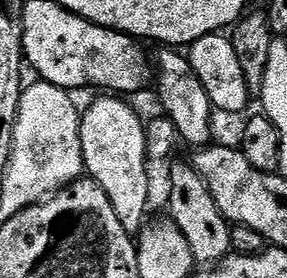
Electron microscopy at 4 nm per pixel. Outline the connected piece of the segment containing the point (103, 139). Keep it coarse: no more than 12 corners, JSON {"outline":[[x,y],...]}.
{"outline":[[121,98],[81,114],[87,176],[128,233],[148,217],[146,125]]}

